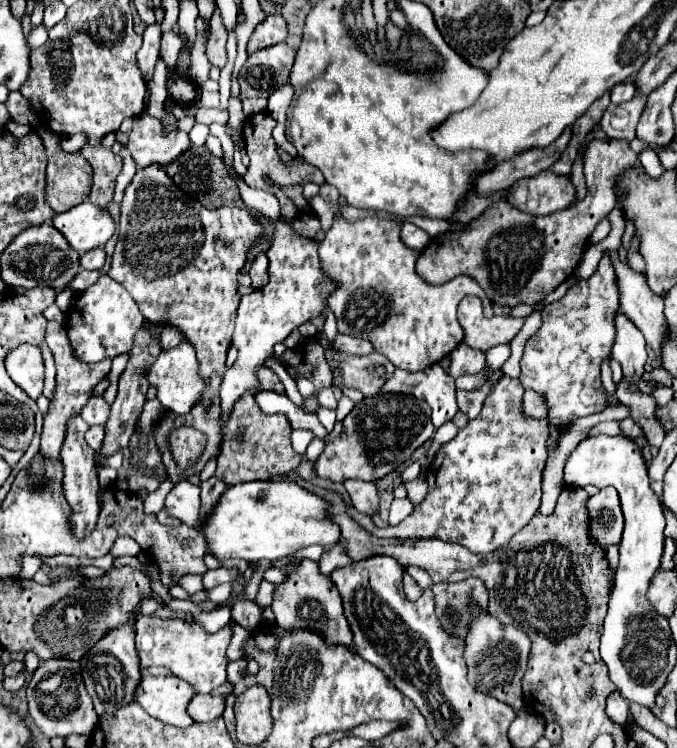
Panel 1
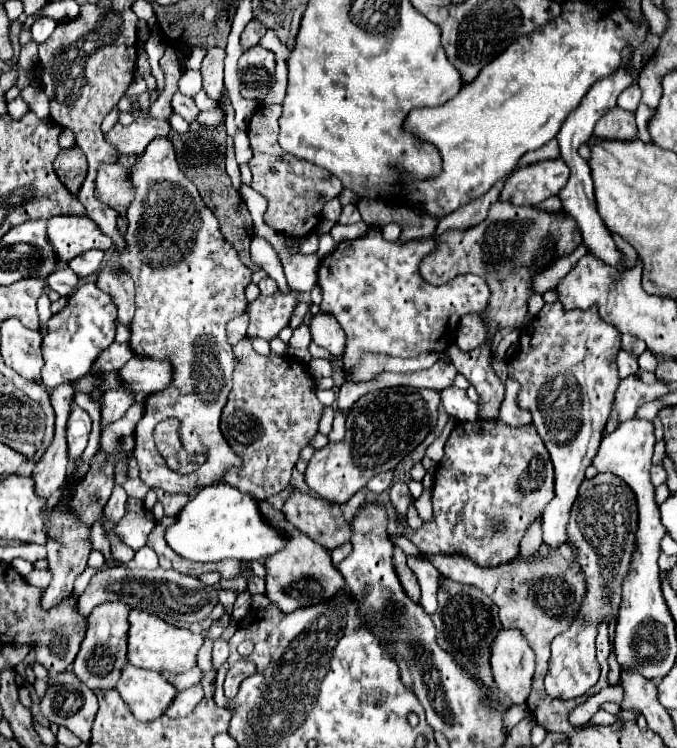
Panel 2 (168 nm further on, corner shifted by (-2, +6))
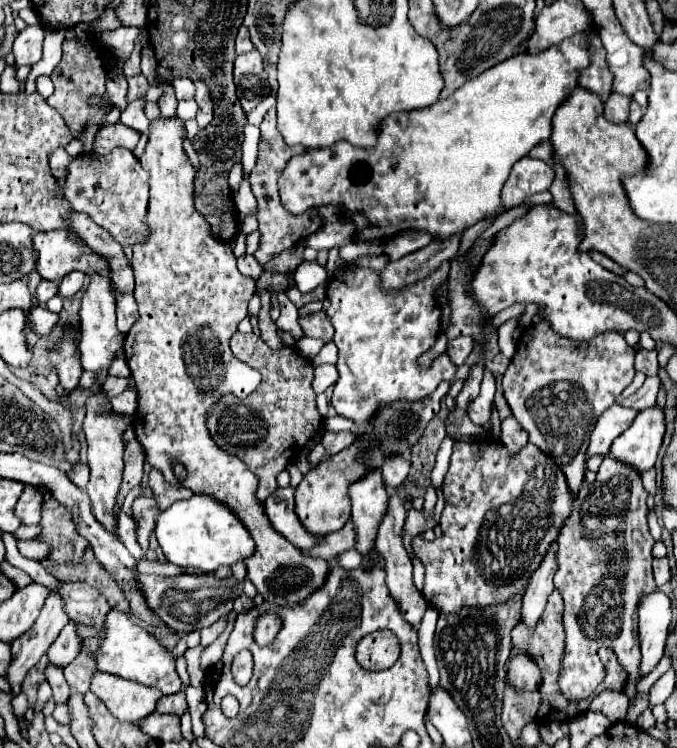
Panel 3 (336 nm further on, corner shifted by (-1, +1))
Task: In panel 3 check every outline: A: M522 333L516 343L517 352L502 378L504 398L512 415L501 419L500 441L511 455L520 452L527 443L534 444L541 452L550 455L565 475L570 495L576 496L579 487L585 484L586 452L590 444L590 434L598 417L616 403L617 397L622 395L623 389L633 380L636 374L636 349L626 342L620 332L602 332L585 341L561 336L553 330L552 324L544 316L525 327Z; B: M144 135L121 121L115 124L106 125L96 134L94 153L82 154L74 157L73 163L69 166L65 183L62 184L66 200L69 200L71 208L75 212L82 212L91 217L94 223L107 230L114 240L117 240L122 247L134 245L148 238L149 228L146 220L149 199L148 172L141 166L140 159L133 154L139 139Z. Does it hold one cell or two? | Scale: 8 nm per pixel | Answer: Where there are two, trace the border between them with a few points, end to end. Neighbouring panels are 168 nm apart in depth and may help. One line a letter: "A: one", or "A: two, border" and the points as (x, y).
A: two, border (512, 414), (526, 432), (528, 442)
B: two, border (131, 151), (124, 147), (115, 147), (105, 154), (94, 153)

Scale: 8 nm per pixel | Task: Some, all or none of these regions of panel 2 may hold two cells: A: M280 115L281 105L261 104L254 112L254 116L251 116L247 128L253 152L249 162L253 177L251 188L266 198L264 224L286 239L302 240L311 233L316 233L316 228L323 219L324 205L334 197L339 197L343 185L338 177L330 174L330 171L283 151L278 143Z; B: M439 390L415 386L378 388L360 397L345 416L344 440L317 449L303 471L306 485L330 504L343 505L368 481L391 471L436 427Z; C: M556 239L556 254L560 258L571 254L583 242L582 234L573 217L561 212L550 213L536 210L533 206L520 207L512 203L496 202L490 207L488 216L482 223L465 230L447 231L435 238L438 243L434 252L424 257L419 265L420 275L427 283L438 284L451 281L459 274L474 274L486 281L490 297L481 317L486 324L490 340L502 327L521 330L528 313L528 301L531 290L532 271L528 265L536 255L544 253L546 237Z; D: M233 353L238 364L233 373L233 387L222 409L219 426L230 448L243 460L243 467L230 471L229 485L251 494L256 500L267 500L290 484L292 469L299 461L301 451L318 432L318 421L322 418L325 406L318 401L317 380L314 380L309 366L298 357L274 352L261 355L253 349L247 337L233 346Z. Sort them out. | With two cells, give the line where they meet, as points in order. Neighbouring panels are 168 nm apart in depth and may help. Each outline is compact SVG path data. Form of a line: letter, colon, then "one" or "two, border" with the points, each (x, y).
A: one
B: one
C: one
D: one

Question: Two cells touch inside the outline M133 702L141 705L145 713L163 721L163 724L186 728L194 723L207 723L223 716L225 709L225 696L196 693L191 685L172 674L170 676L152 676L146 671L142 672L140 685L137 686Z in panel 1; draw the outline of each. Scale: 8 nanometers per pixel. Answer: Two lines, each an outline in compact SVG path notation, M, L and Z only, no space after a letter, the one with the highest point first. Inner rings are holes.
M144 671L133 702L141 705L149 716L163 721L163 724L186 728L195 723L187 710L194 695L197 695L196 690L174 674L154 677Z
M200 694L194 695L187 707L188 714L196 723L207 723L223 716L225 696Z

